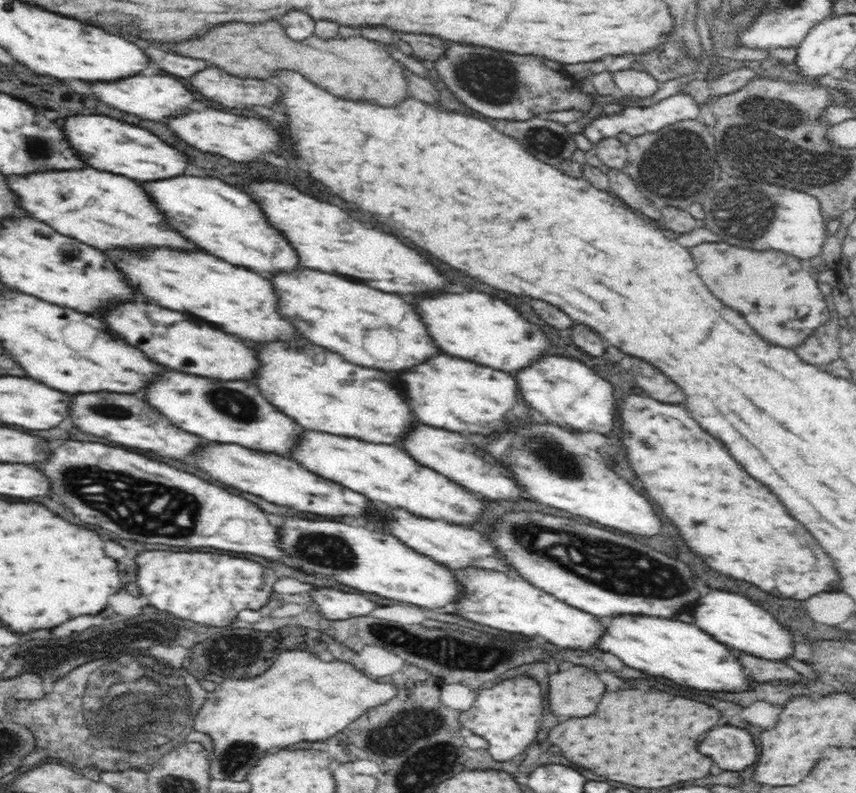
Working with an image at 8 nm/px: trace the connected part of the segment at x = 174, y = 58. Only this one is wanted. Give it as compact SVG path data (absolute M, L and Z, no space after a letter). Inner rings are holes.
M148 48L144 52L150 58L150 62L156 64L162 72L172 74L172 76L180 76L180 78L190 78L196 72L202 72L202 70L206 70L210 66L208 62L203 60L184 58L184 56L162 52L162 50L154 50L154 48Z

